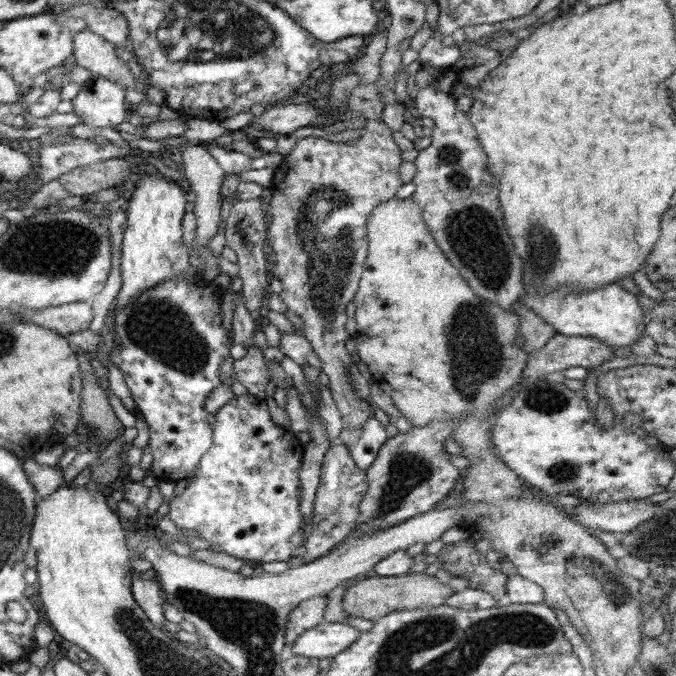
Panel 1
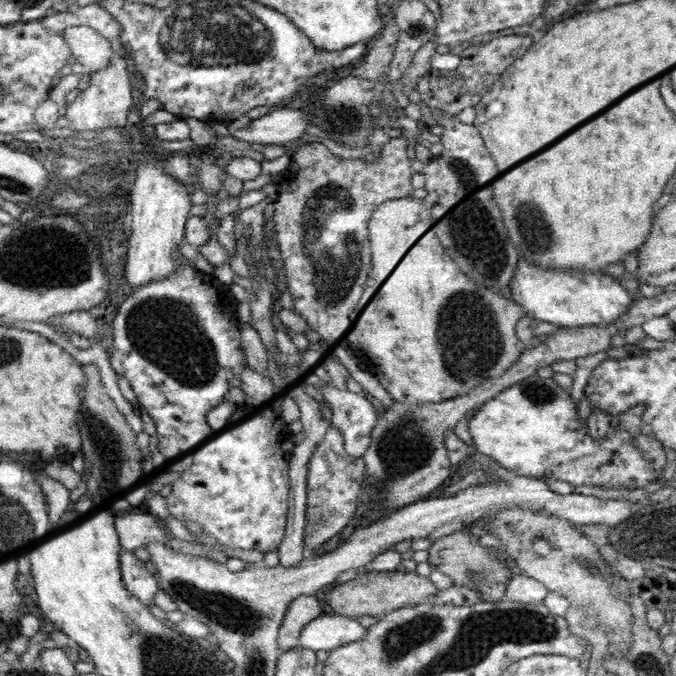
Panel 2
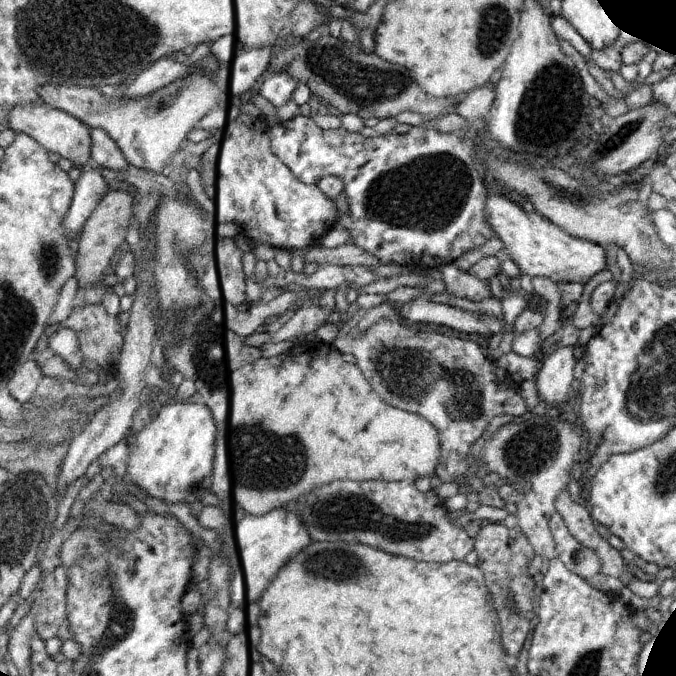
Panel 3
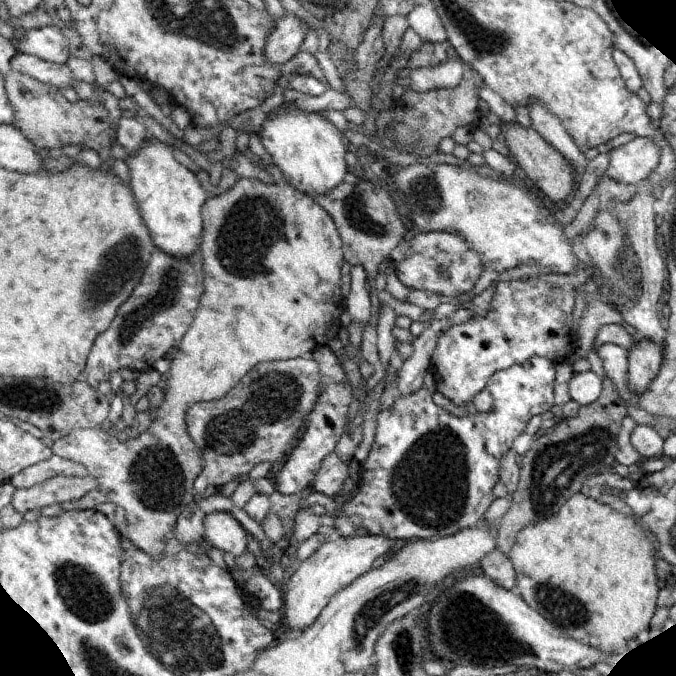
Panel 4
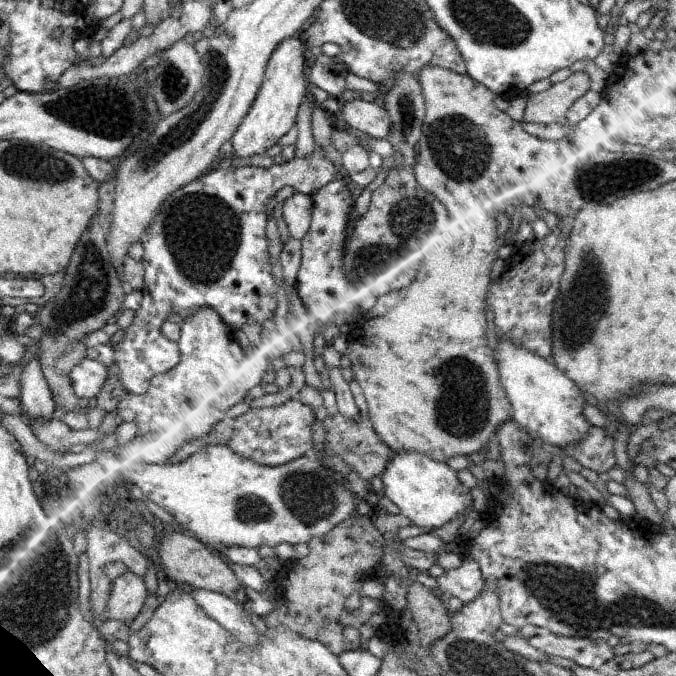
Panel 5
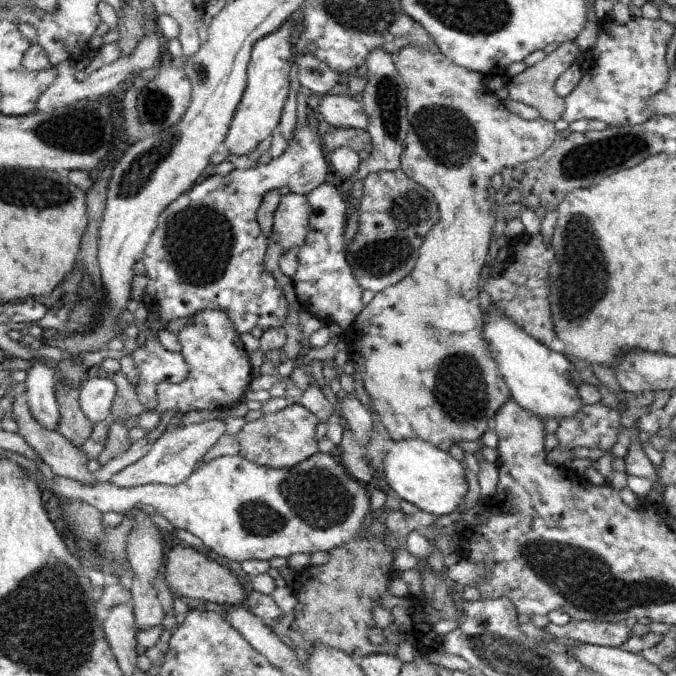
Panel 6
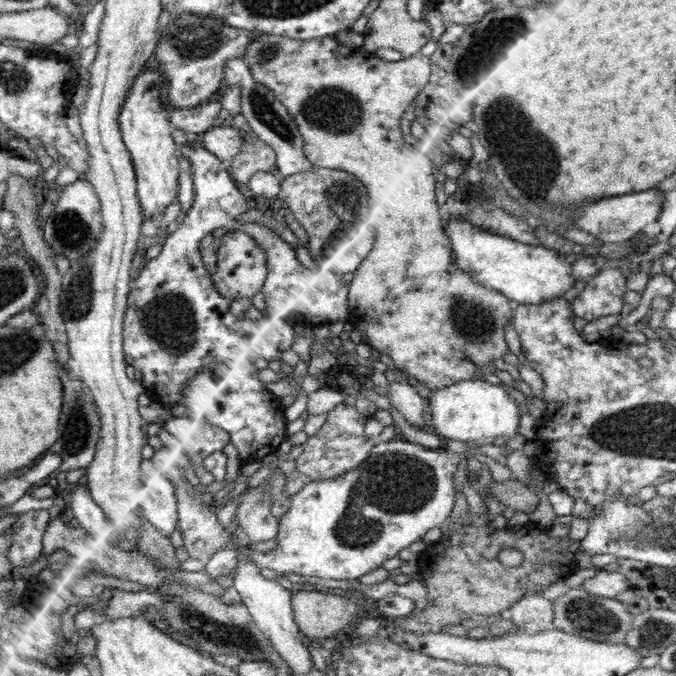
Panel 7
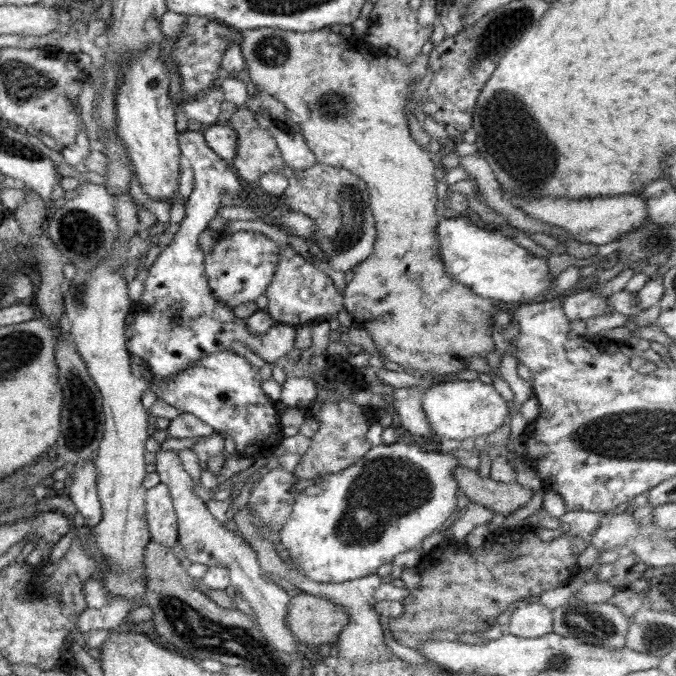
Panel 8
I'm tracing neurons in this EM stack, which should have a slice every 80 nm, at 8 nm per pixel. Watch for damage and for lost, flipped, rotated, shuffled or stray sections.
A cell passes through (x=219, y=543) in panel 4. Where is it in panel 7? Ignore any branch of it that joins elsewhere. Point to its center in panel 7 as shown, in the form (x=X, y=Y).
(x=225, y=142)

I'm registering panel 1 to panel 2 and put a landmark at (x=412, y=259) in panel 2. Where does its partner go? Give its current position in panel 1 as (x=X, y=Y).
(x=416, y=265)

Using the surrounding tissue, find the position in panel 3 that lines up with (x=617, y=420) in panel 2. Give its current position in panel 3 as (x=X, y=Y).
(x=131, y=542)

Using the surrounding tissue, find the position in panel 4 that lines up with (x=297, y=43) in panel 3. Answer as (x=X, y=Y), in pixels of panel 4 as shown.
(x=622, y=426)

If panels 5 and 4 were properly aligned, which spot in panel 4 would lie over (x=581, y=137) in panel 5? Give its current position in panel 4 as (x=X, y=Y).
(x=38, y=450)

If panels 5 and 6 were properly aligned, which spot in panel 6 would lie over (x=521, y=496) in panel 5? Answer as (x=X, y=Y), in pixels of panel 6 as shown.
(x=530, y=483)

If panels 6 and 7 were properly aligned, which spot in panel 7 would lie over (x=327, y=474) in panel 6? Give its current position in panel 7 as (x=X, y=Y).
(x=396, y=460)

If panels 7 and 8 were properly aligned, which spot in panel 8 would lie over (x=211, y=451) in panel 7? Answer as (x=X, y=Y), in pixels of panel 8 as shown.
(x=208, y=454)

